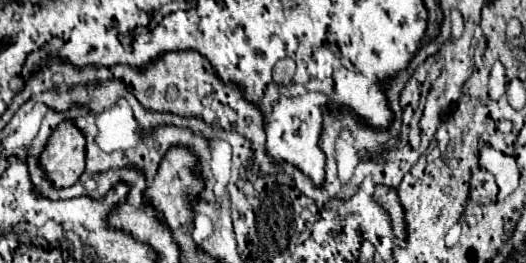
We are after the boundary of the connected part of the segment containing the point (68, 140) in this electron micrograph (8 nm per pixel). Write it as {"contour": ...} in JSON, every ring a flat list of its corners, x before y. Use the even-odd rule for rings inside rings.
{"contour":[[63,120,43,150,41,166,55,186,73,186,85,170,85,134]]}

